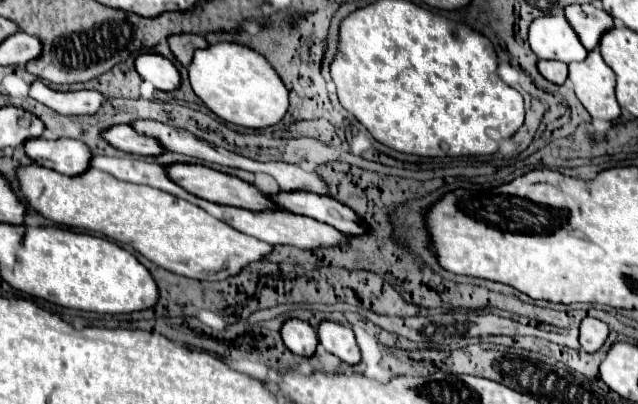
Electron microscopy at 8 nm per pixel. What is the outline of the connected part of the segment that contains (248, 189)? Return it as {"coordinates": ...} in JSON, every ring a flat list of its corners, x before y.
{"coordinates":[[176,163,176,165,166,167,166,171,170,173,170,179,174,183,184,187,192,195,214,201,214,203,220,203,220,205,232,205,232,207,240,207,240,209,248,209,248,211,276,211,276,209,282,209,282,207,274,205,270,195,262,193,256,185,246,183,246,181,242,181,238,177,232,177,232,175,220,173,220,171,214,171,214,169,204,167,204,165,180,165,180,163]]}

